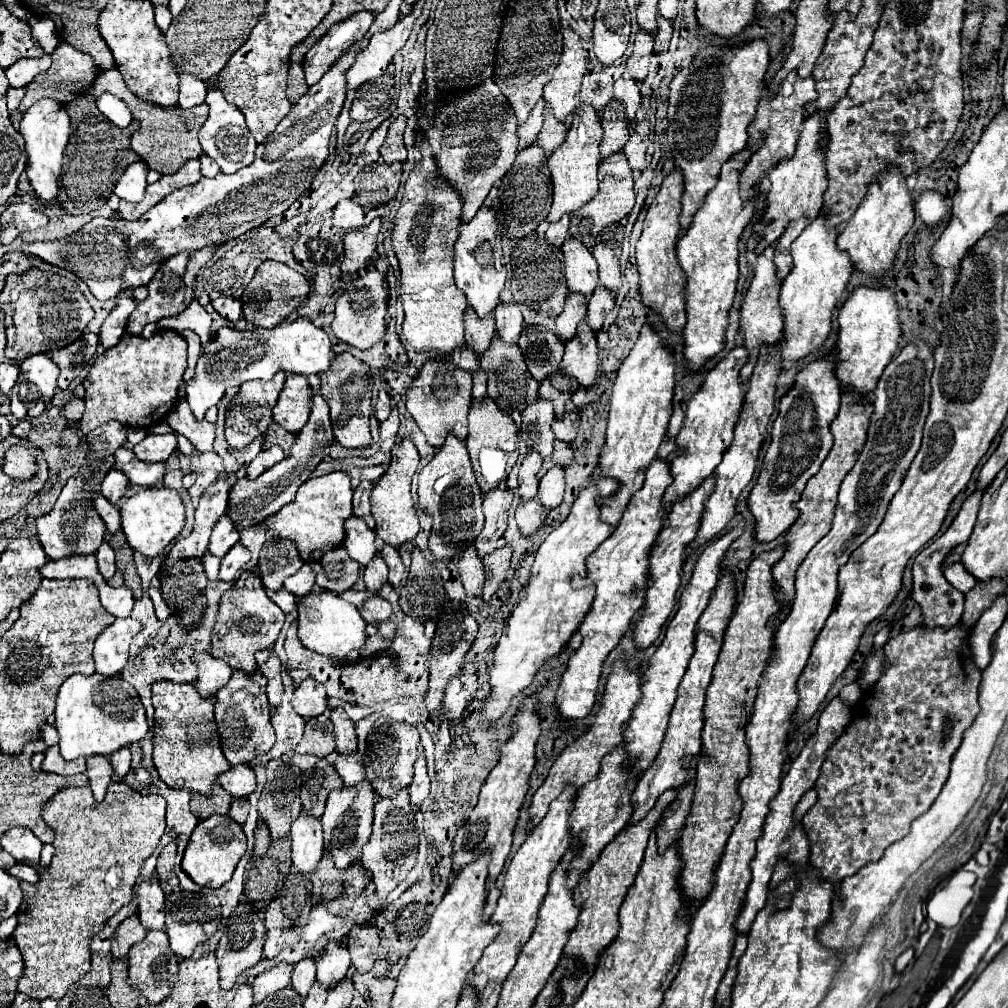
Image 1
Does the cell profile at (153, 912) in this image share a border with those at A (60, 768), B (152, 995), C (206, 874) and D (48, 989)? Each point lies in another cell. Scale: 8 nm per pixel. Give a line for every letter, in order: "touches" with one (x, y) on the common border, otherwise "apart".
A: apart
B: touches (155, 929)
C: apart
D: touches (136, 885)

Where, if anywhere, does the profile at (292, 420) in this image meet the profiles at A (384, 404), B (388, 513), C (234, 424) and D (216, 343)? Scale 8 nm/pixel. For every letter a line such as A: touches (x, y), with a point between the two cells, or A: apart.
A: apart
B: apart
C: touches (278, 397)
D: touches (296, 374)

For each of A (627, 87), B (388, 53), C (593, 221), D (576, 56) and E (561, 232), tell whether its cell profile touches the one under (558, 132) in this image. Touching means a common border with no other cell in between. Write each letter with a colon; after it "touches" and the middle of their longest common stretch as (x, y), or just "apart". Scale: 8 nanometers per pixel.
A: apart
B: apart
C: apart
D: touches (557, 118)
E: apart

